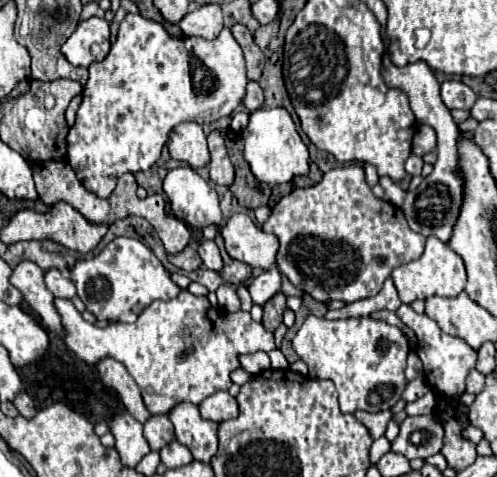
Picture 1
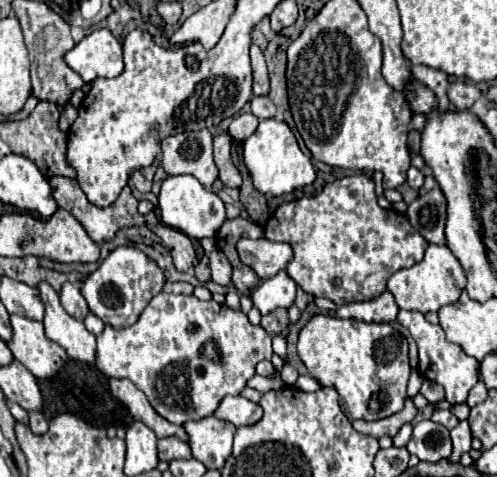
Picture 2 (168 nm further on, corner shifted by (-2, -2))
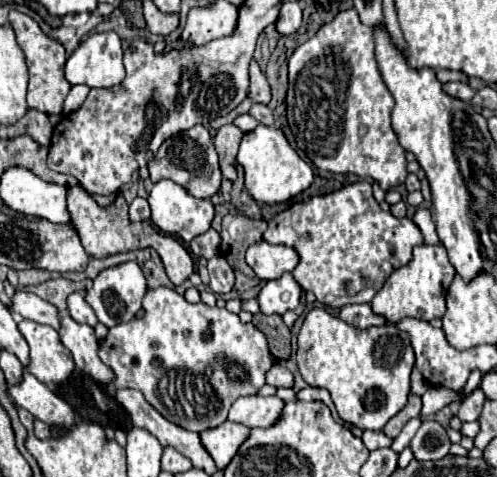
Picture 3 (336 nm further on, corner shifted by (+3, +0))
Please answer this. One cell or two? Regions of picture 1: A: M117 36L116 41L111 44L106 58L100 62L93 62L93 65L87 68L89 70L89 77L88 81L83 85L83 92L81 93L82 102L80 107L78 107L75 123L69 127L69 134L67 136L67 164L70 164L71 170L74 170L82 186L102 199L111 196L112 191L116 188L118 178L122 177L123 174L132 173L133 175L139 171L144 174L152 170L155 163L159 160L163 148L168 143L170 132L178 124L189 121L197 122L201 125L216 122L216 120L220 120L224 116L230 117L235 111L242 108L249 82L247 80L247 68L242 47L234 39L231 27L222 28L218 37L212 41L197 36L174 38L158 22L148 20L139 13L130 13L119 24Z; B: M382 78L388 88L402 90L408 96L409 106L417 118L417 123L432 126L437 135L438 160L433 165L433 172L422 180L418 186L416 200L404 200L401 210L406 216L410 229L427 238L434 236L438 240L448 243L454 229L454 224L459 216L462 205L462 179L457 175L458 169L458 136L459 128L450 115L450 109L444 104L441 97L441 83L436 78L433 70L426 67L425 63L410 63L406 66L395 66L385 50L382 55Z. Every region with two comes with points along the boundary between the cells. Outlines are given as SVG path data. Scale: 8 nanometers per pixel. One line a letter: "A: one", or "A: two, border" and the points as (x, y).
A: one
B: one

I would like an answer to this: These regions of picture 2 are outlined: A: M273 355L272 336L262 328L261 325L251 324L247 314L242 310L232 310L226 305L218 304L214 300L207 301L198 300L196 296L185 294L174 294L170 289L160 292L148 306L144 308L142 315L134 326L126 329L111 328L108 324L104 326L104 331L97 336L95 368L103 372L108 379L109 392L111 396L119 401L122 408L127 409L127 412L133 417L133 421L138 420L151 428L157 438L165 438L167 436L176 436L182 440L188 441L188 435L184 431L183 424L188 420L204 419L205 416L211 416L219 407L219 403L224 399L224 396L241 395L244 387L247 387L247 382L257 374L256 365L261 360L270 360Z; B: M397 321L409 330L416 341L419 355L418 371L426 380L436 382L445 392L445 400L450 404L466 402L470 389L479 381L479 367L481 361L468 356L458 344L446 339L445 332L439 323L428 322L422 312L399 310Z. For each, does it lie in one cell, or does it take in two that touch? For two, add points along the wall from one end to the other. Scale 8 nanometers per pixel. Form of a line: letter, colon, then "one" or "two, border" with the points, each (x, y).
A: two, border (108, 379), (111, 376), (128, 378), (158, 413), (172, 423), (182, 425)
B: one

